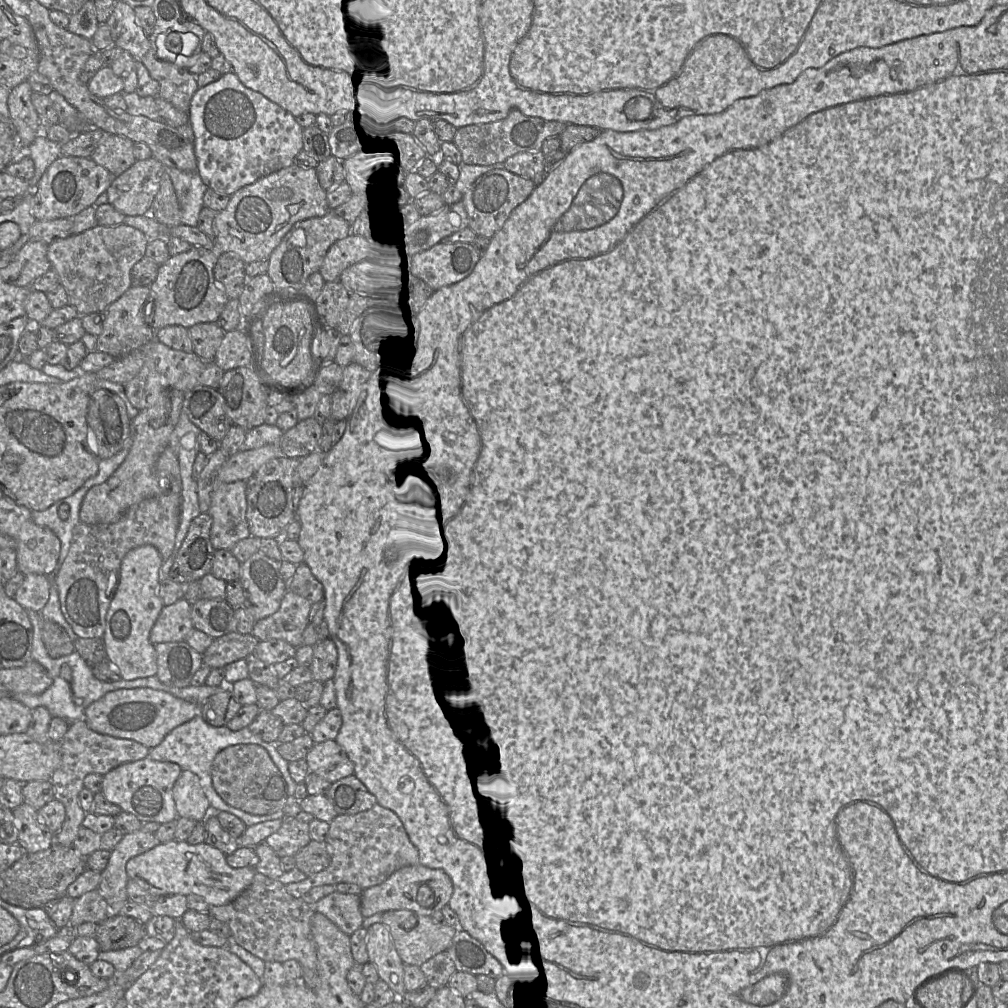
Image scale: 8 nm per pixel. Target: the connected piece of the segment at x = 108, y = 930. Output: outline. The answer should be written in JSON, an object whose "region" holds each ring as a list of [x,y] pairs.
{"region":[[[112,913],[98,923],[95,938],[100,951],[114,951],[137,946],[146,936],[145,923],[131,916]]]}

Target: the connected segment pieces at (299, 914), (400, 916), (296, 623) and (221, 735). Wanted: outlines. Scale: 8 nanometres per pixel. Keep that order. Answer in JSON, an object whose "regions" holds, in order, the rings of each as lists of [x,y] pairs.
{"regions":[[[[256,872],[246,890],[228,904],[210,906],[209,915],[229,926],[234,943],[263,961],[298,961],[303,983],[312,990],[318,986],[318,959],[310,927],[312,907],[303,899],[290,895],[278,879]]],[[[390,910],[382,915],[382,923],[389,929],[394,946],[404,965],[421,966],[436,954],[447,951],[457,930],[447,924],[437,924],[430,916],[410,910]]],[[[287,590],[279,609],[272,615],[257,620],[252,634],[259,639],[283,639],[295,647],[303,645],[303,632],[310,623],[313,602]]],[[[197,715],[190,721],[174,728],[159,745],[150,749],[149,756],[156,761],[176,763],[181,767],[182,771],[188,770],[196,774],[199,777],[202,789],[209,800],[212,812],[226,811],[232,813],[243,820],[247,827],[268,820],[284,819],[286,815],[282,810],[267,815],[254,815],[246,813],[241,809],[227,804],[214,789],[211,777],[211,768],[214,758],[221,750],[236,744],[257,744],[265,748],[284,777],[288,785],[289,796],[295,796],[297,783],[293,780],[290,774],[290,762],[285,760],[278,752],[277,744],[279,743],[268,743],[263,741],[257,735],[253,734],[248,727],[238,731],[232,731],[226,726],[214,727],[206,723],[201,715]]]]}

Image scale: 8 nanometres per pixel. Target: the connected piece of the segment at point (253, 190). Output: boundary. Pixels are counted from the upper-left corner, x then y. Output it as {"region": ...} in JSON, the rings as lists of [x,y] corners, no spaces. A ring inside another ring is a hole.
{"region":[[[291,164],[243,186],[230,196],[226,208],[216,213],[215,249],[233,253],[245,264],[268,260],[295,223],[324,216],[330,210],[327,191],[321,186],[316,169]]]}

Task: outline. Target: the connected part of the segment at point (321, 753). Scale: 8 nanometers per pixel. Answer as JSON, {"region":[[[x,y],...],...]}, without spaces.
{"region":[[[336,740],[315,743],[305,759],[310,772],[329,782],[336,782],[354,774],[354,763]]]}

